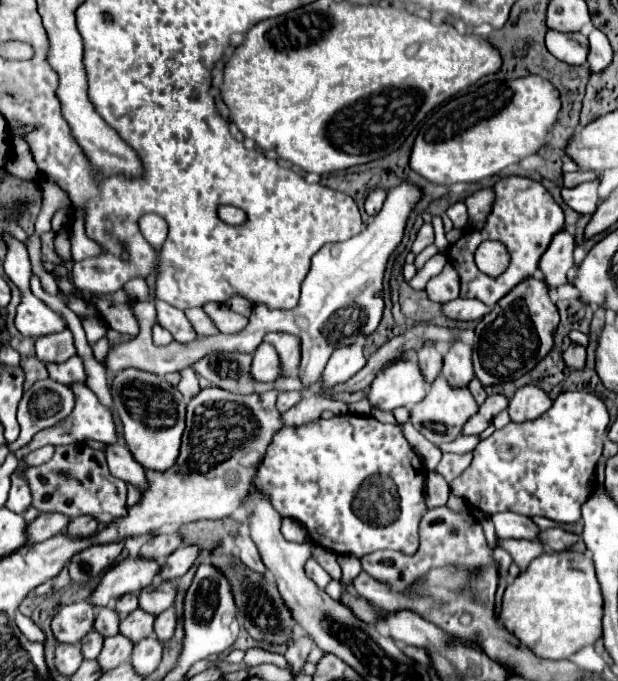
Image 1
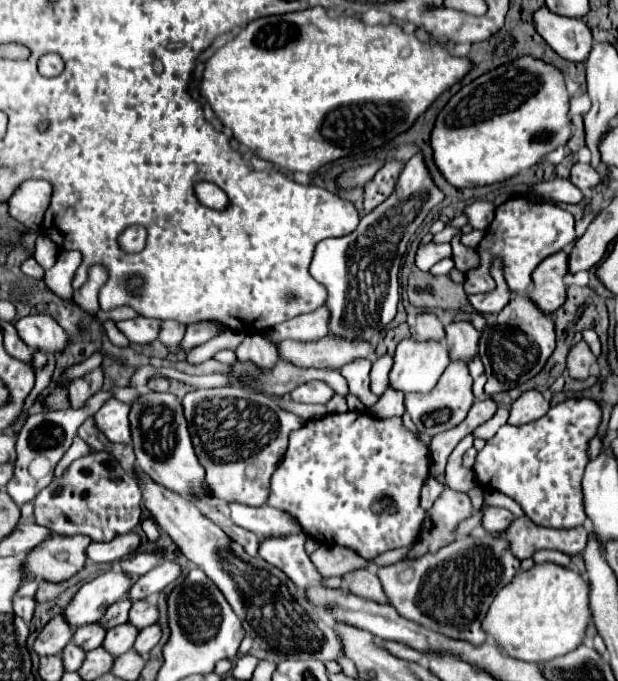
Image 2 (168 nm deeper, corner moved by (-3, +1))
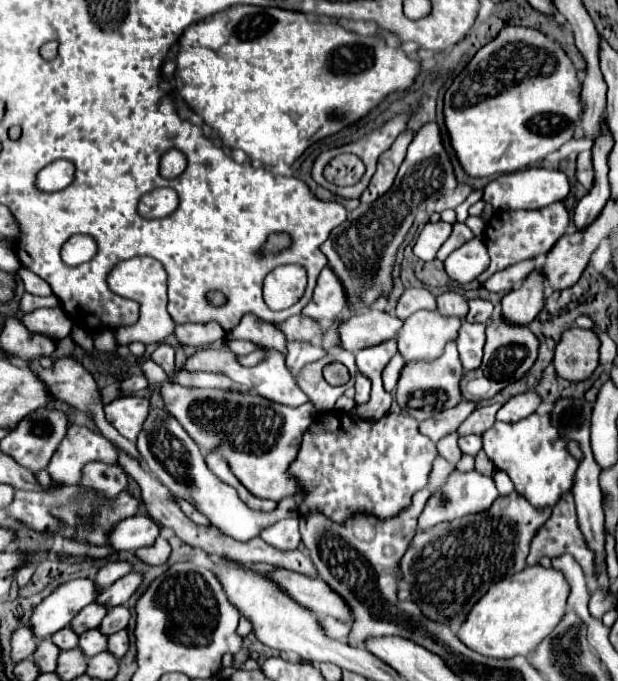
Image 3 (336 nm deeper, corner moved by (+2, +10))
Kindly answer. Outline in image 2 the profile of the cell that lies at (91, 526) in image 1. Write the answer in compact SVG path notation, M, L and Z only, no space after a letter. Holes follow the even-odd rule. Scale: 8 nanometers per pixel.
M53 535L53 539L43 541L39 547L27 553L23 563L25 579L41 577L45 581L59 583L73 577L87 563L85 549L89 543L91 539L85 535Z

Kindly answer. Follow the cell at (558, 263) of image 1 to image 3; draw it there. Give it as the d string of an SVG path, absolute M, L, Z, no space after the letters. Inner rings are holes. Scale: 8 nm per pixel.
M532 270L530 276L502 298L502 316L512 324L530 324L546 304L546 278L542 270Z

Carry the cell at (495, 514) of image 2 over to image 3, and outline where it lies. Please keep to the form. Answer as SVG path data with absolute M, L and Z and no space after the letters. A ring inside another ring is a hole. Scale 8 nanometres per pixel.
M472 470L472 472L452 472L448 482L444 484L442 492L432 494L430 500L426 502L420 518L418 518L418 528L420 530L428 530L432 526L436 526L438 522L450 522L454 518L464 518L466 514L480 514L480 510L490 510L490 506L496 502L498 498L498 490L494 486L494 480L488 476L482 476L480 472Z

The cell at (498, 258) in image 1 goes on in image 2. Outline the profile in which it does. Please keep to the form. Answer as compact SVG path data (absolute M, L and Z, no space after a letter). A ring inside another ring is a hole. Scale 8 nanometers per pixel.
M495 263L495 267L491 269L491 275L493 275L496 282L496 288L491 293L468 296L468 301L475 307L475 311L479 311L479 313L499 313L511 301L512 295L505 282L499 263Z

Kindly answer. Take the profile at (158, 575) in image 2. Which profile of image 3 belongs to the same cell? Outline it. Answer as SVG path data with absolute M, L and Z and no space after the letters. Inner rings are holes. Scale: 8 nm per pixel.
M130 572L124 578L110 584L106 590L102 590L96 602L104 604L104 606L126 604L130 600L130 596L140 588L140 584L142 584L142 574L140 572Z

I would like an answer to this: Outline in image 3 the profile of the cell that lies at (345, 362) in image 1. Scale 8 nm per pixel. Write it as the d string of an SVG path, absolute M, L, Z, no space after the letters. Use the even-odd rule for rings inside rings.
M356 374L354 388L356 388L356 404L366 402L370 396L370 380L364 374Z

